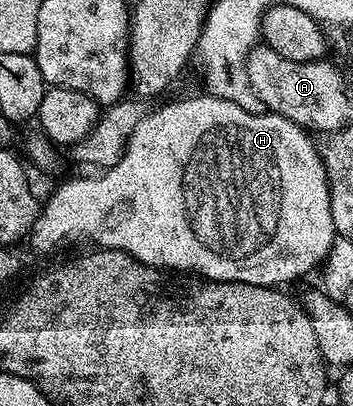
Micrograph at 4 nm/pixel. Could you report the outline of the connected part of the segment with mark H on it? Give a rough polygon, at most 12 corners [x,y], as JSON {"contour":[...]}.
{"contour":[[152,107],[29,233],[287,286],[337,239],[308,129]]}

